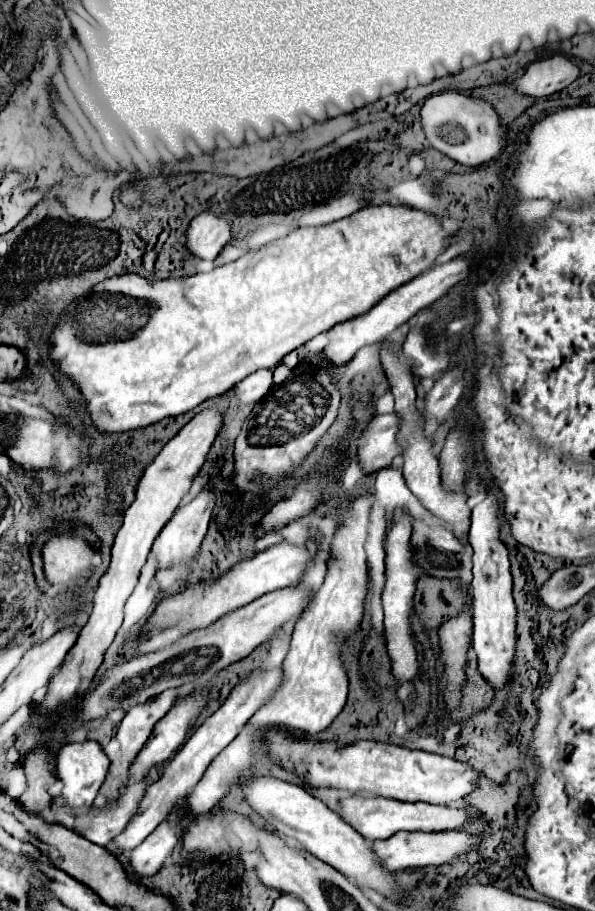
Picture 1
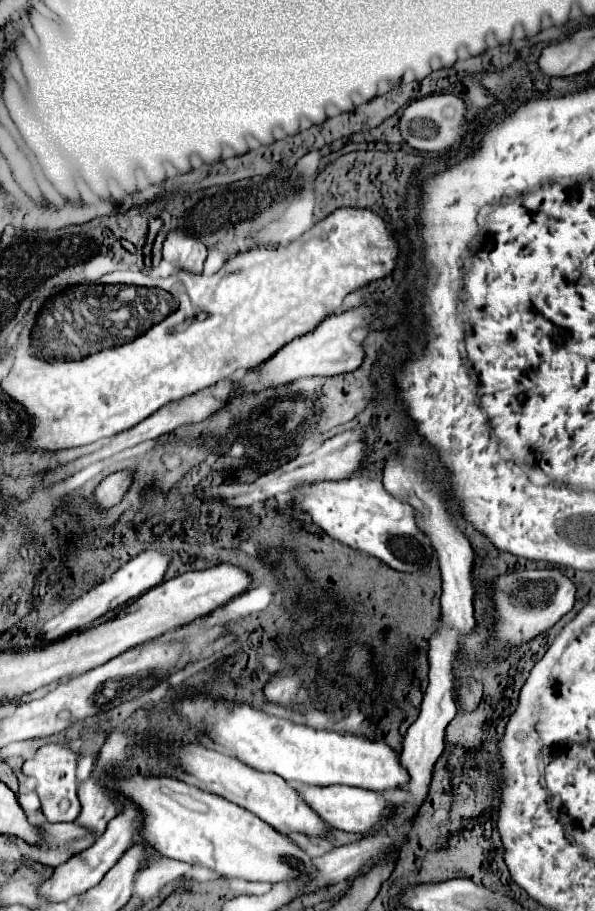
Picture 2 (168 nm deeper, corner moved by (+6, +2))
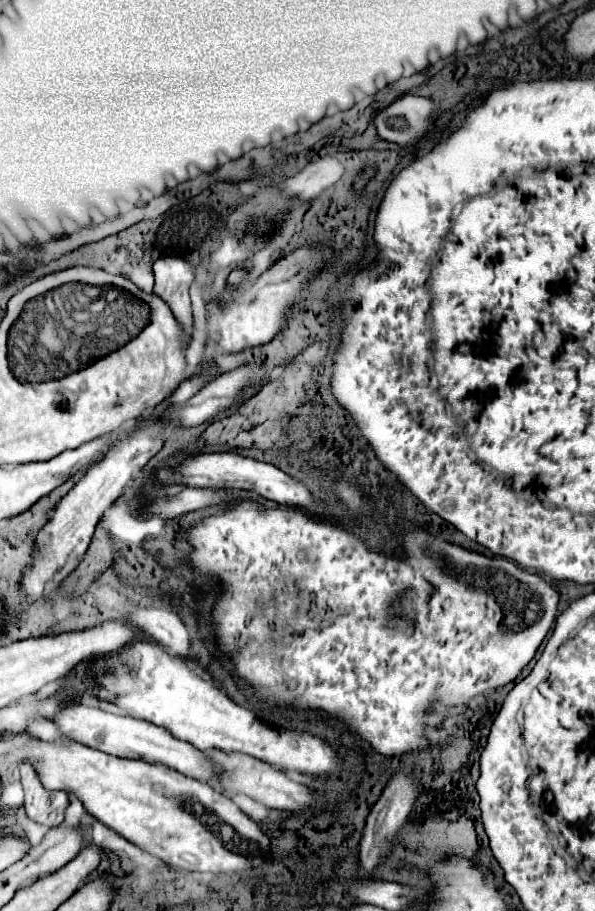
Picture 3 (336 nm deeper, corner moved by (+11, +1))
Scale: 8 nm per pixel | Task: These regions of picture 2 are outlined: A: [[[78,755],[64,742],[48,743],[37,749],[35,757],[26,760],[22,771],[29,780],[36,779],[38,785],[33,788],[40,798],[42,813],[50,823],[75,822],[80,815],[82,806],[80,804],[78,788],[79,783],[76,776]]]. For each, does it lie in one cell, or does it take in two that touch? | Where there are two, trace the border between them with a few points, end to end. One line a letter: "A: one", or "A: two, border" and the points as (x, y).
A: one

